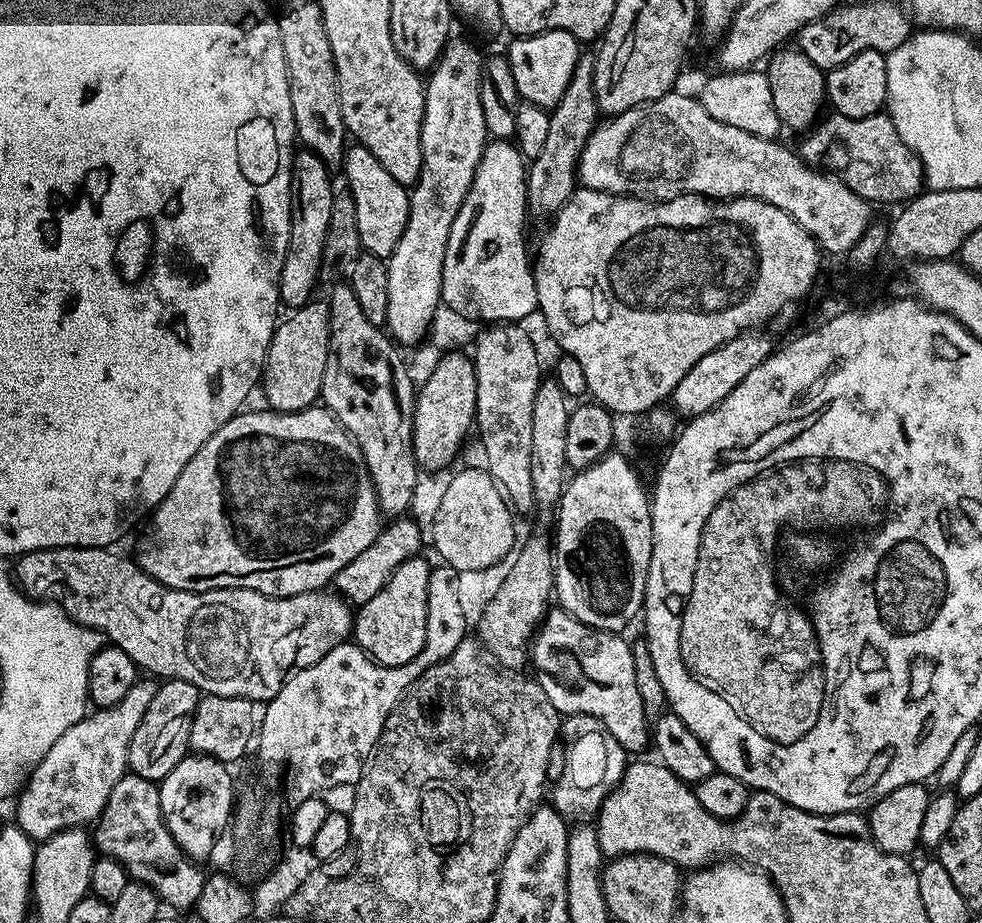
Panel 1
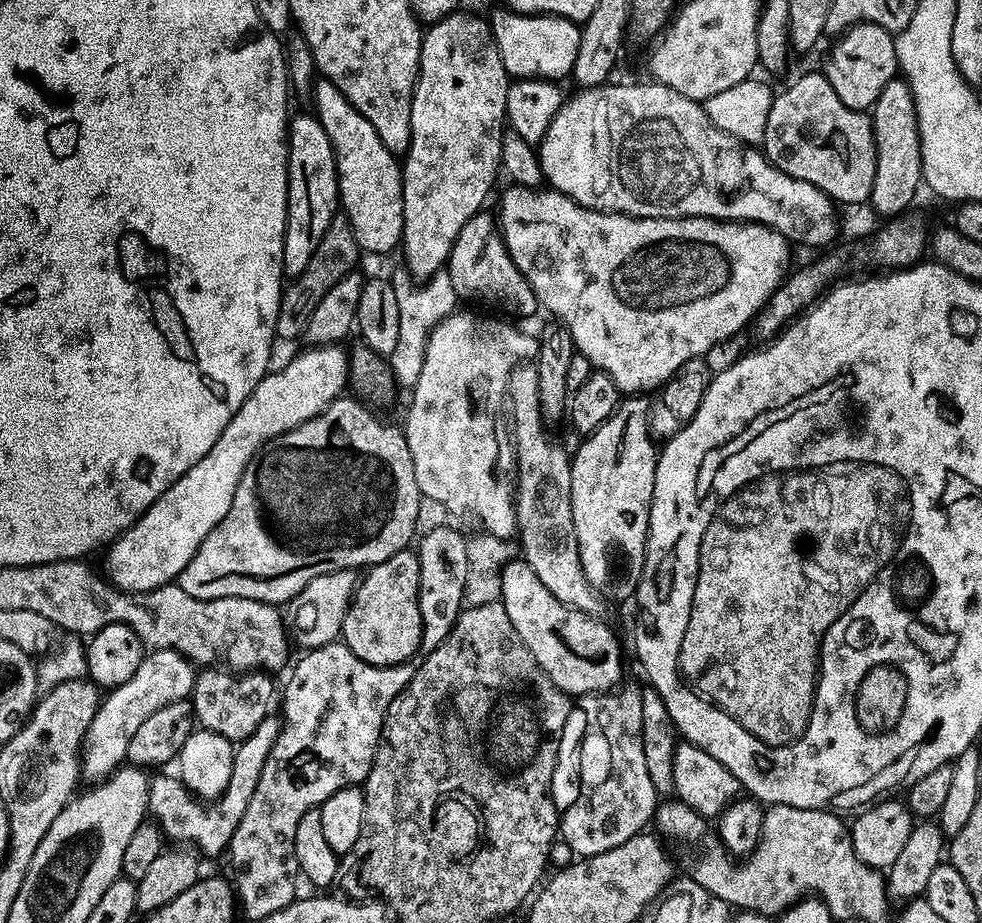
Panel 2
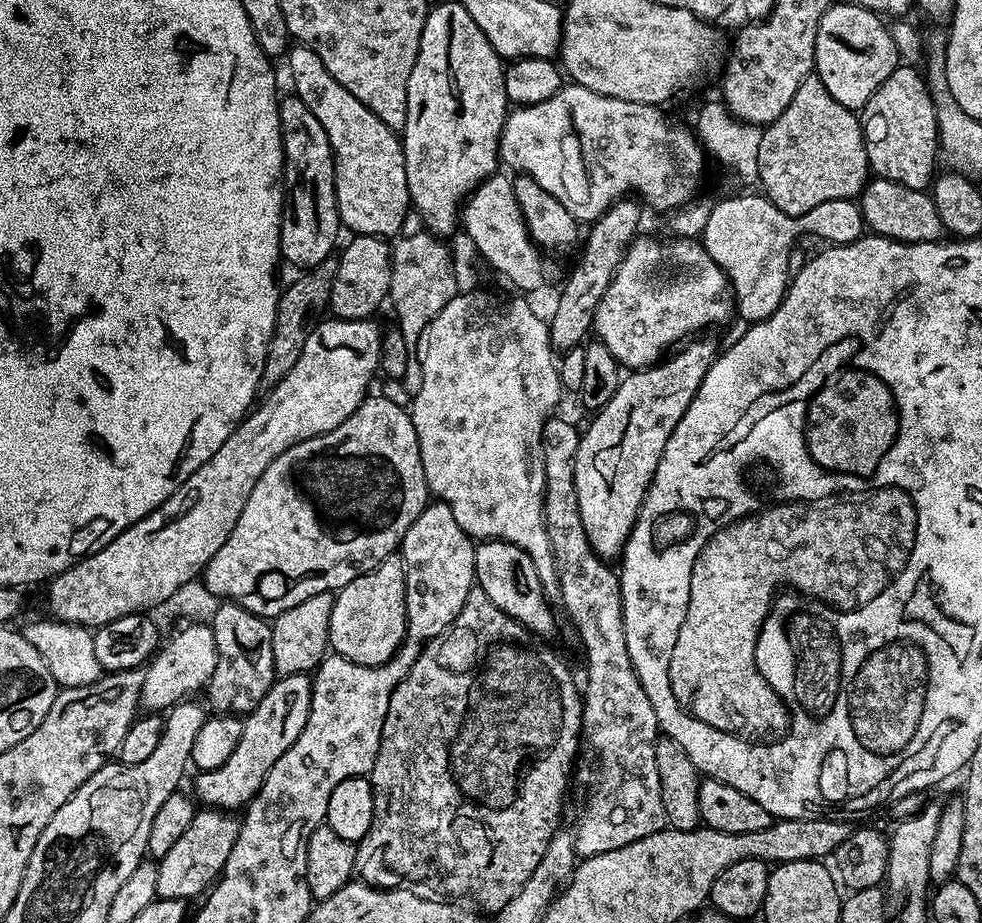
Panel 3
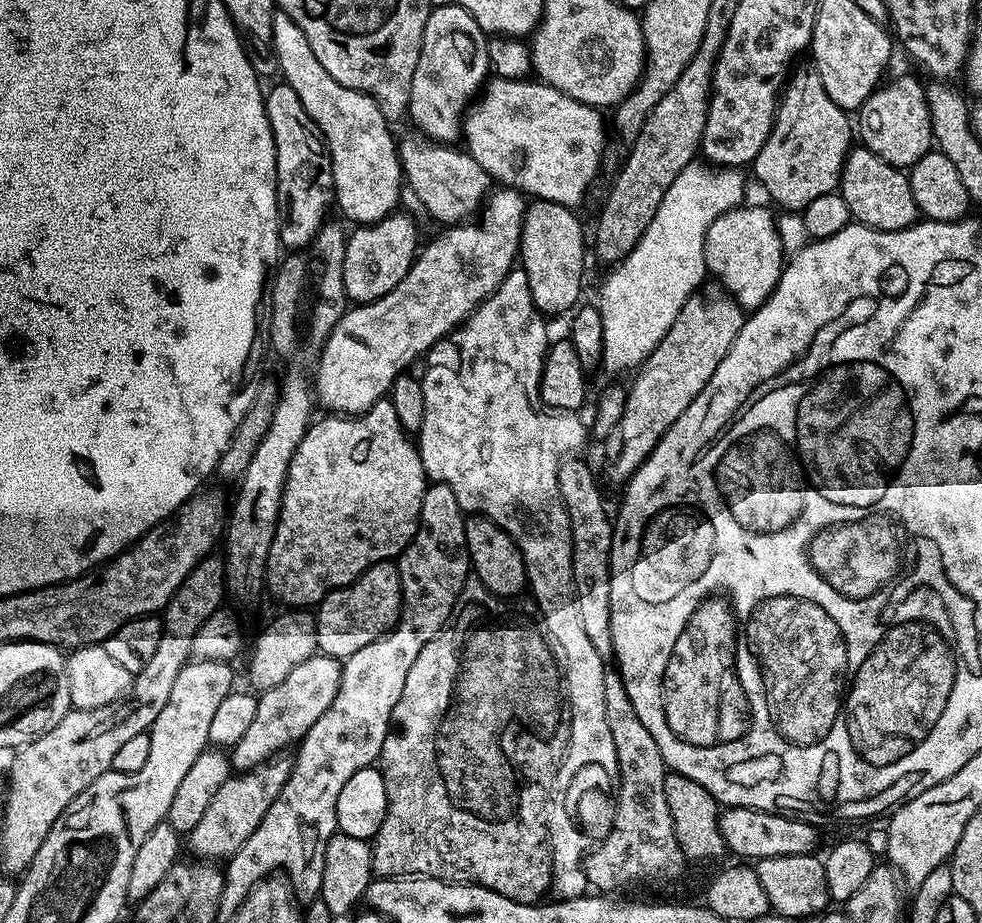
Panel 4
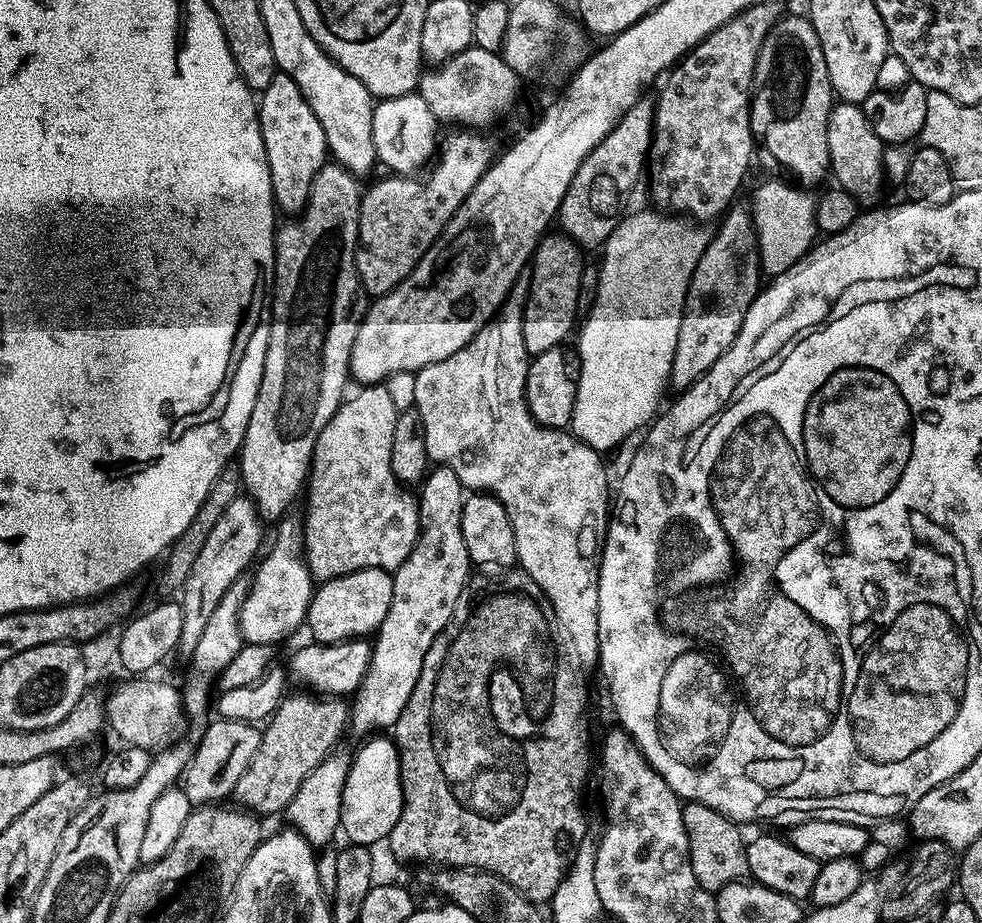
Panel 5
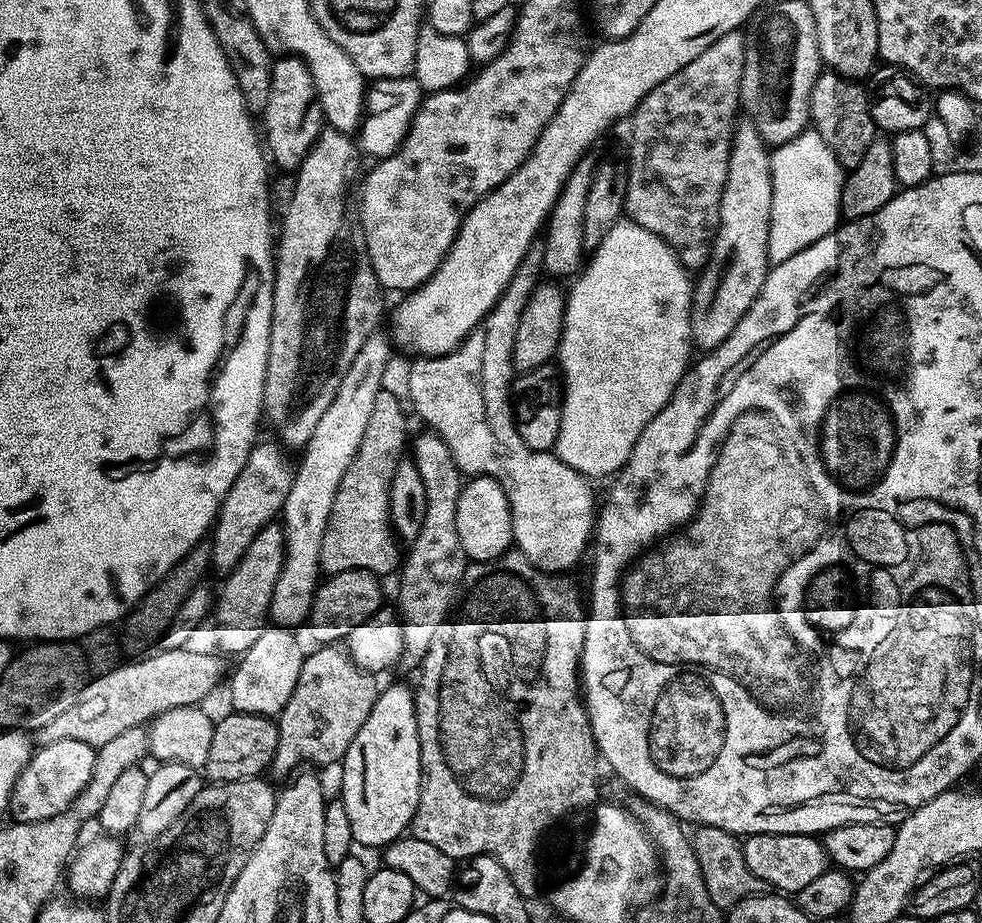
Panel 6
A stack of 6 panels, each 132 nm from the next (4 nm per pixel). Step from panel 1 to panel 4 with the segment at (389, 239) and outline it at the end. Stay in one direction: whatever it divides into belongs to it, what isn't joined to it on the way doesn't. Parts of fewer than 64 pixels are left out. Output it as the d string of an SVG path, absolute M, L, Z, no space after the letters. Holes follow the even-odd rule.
M279 10L274 14L274 54L278 54L279 75L302 98L306 114L314 118L318 130L328 145L332 158L332 187L334 204L357 225L373 224L397 211L402 188L402 165L398 142L392 138L390 121L366 94L342 86L330 78L322 62L314 58L306 34L302 34L294 18Z

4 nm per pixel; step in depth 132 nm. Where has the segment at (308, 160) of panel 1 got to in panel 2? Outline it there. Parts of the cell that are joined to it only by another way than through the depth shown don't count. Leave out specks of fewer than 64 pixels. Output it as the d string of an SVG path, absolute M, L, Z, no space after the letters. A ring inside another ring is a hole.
M314 114L293 115L288 122L288 225L284 231L284 275L302 274L314 254L314 246L322 242L326 226L338 214L340 187L336 177L336 151Z

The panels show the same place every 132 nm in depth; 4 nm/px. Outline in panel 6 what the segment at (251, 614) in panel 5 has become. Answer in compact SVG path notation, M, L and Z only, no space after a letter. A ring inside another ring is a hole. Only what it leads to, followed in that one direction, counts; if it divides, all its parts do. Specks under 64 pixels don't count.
M380 335L368 336L366 342L362 342L362 350L354 354L350 370L342 374L334 402L326 406L326 414L322 414L314 434L310 434L310 442L302 450L301 456L304 457L298 460L292 473L290 494L286 494L282 513L284 565L278 574L278 582L274 582L272 604L268 608L271 623L277 628L295 629L296 624L303 620L305 623L312 615L314 594L322 576L322 538L332 513L334 498L346 470L350 470L357 456L361 455L366 426L370 426L370 414L376 409L380 398L382 372L394 352L389 337Z

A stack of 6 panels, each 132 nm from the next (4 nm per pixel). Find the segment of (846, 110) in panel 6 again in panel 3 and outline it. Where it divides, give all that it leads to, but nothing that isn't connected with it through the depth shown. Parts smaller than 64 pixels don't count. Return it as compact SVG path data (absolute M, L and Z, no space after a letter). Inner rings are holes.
M869 179L858 198L858 205L867 229L875 235L889 237L891 240L906 244L938 242L945 235L942 220L938 216L931 195L918 188L908 188L899 180Z

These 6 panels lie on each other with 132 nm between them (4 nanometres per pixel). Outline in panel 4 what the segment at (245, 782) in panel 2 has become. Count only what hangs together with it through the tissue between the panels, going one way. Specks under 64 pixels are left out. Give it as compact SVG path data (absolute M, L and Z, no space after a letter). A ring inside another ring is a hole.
M317 654L306 658L306 662L294 666L294 670L290 670L290 675L282 682L278 682L278 686L274 686L274 690L266 690L259 693L256 705L258 710L254 713L253 720L250 721L250 727L246 729L246 734L242 734L242 738L238 738L238 742L230 749L230 764L237 773L249 772L252 768L265 764L273 756L283 753L287 744L295 745L304 739L305 734L310 730L310 726L314 726L314 722L318 722L318 718L322 718L322 714L326 714L326 710L330 710L330 702L334 702L334 694L338 692L338 682L342 678L342 670L340 669L341 661L335 656L325 656Z

